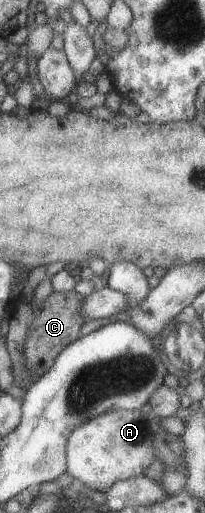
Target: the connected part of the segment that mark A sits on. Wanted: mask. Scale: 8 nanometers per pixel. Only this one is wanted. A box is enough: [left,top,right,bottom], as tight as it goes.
[66,409,163,493]

